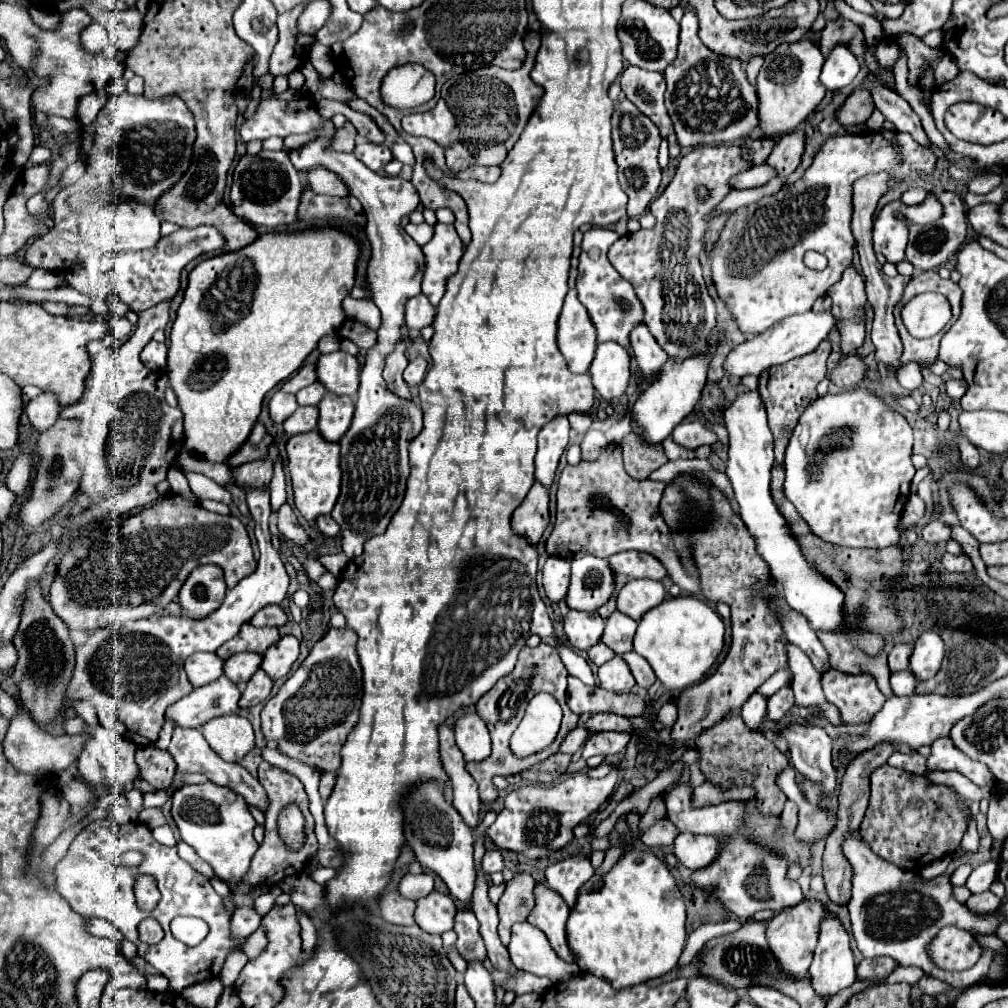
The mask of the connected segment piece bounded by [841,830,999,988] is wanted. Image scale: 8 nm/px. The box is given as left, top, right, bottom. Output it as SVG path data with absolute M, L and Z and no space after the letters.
M847 830L841 852L847 858L847 862L853 868L853 896L851 896L851 924L853 924L853 936L859 946L859 952L863 958L877 958L877 956L889 956L899 966L917 966L927 976L939 978L951 986L969 988L981 976L987 974L993 952L985 950L979 962L961 972L945 972L931 964L925 952L925 944L939 932L943 926L957 926L969 932L995 932L999 920L977 920L975 914L971 914L963 904L959 904L951 894L949 876L941 874L933 880L923 880L919 874L913 874L909 870L903 870L877 854L869 850L869 844L861 838L859 830Z

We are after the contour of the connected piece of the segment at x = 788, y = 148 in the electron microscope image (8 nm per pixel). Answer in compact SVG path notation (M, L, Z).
M793 130L775 144L771 156L767 158L767 164L779 170L779 176L789 176L799 164L801 156L805 152L805 132Z

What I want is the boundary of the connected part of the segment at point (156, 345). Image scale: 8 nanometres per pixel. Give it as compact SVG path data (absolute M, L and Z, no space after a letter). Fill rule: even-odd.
M151 340L143 352L141 352L141 360L147 368L151 370L165 370L165 360L167 360L167 346L161 344L161 342L155 342Z

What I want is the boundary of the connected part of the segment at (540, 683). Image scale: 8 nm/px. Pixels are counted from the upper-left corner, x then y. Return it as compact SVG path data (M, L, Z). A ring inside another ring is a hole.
M539 644L537 648L523 648L519 652L519 660L517 660L517 666L515 670L505 676L503 680L497 682L497 686L493 686L487 694L483 694L477 702L477 714L487 722L489 726L489 732L491 732L491 740L493 740L493 752L489 758L481 760L481 762L475 762L475 764L467 764L467 772L473 776L473 780L479 784L479 798L483 804L493 804L499 796L499 790L495 788L493 784L493 776L509 776L509 774L519 774L523 772L525 768L531 768L535 762L541 762L545 760L547 756L552 756L557 752L563 736L573 730L579 722L579 716L575 712L571 712L565 704L565 690L567 690L567 668L557 652L557 648L549 646L549 644ZM539 692L549 692L555 696L555 700L561 704L563 708L563 722L561 722L561 728L559 728L559 734L557 738L553 740L551 746L547 746L545 750L533 754L533 756L527 756L527 758L515 758L513 752L511 752L511 746L509 746L509 740L515 732L515 728L519 726L521 718L523 718L523 712L525 712L525 704L531 700L531 696L539 694Z

